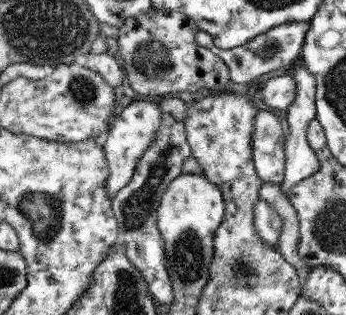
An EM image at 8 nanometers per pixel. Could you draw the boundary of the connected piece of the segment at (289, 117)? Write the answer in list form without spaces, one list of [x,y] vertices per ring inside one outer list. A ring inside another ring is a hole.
[[[300,62],[294,66],[294,71],[291,76],[296,81],[297,92],[295,93],[293,104],[286,108],[283,113],[287,125],[287,134],[285,135],[285,171],[284,177],[279,184],[281,192],[286,194],[297,181],[305,180],[318,171],[319,163],[317,154],[310,149],[308,138],[306,138],[306,131],[308,122],[315,118],[315,79],[314,76],[305,70],[305,65]]]

